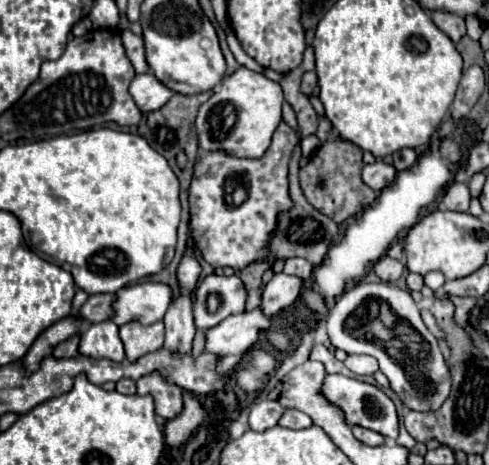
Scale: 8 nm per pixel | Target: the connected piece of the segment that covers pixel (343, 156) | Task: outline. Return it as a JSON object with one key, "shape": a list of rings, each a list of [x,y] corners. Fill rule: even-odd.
{"shape":[[[320,117],[316,135],[322,139],[324,145],[312,155],[310,163],[300,169],[300,187],[312,207],[316,207],[320,213],[328,215],[336,223],[344,223],[348,217],[354,217],[358,211],[362,211],[362,207],[370,205],[378,193],[360,179],[360,171],[364,167],[360,147],[334,137],[332,125],[324,117]]]}

